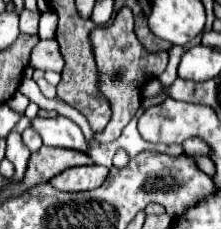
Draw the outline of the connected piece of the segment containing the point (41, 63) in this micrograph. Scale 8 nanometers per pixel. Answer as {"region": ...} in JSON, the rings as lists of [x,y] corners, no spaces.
{"region":[[[55,39],[49,41],[39,41],[39,45],[35,45],[35,49],[31,51],[31,61],[29,65],[33,69],[41,69],[41,71],[55,71],[61,73],[65,67],[63,55],[59,51],[59,43]]]}

